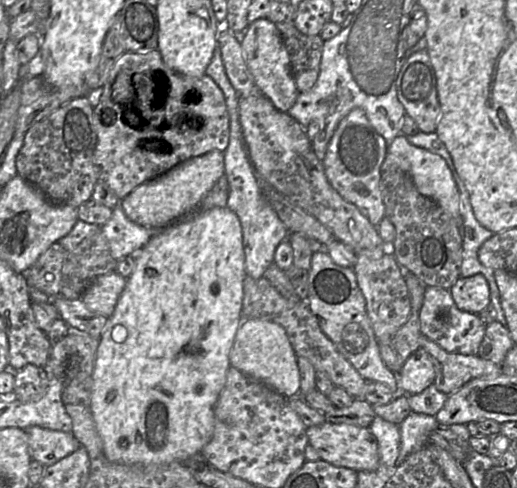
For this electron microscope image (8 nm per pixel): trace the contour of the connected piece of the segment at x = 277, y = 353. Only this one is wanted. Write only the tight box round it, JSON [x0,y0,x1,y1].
[229,317,300,398]

